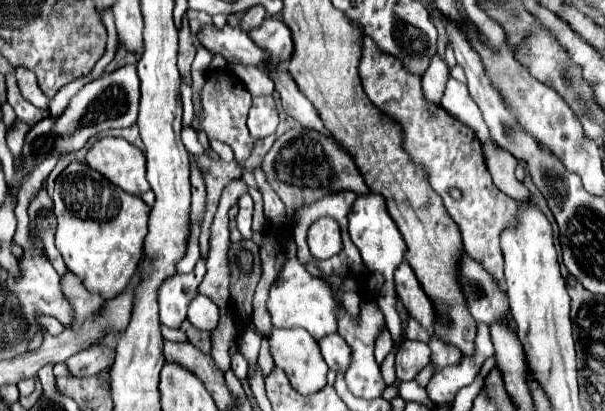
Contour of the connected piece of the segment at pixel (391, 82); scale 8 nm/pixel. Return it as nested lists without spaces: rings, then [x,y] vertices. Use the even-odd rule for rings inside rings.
[[[371,38],[363,40],[363,58],[361,58],[361,66],[359,66],[359,74],[361,74],[361,82],[363,88],[369,96],[369,100],[381,108],[387,116],[391,116],[393,120],[399,122],[399,126],[403,128],[403,136],[405,136],[405,152],[413,158],[415,164],[423,164],[429,172],[429,182],[433,186],[433,190],[443,198],[443,204],[449,212],[449,216],[459,224],[461,234],[463,234],[463,246],[465,252],[471,258],[477,258],[477,262],[483,264],[483,268],[495,278],[495,282],[499,282],[503,286],[505,276],[503,276],[503,252],[501,252],[501,244],[499,244],[499,236],[503,230],[507,228],[515,228],[517,226],[517,202],[503,194],[491,180],[491,174],[487,170],[485,164],[485,154],[483,154],[483,144],[477,138],[475,130],[471,130],[467,124],[463,124],[461,120],[457,120],[455,116],[451,116],[445,108],[429,102],[423,96],[421,90],[421,76],[411,74],[403,62],[399,62],[399,58],[391,58],[391,54],[381,52],[375,42],[371,42]],[[457,188],[461,192],[461,200],[453,200],[449,196],[449,190]]]

